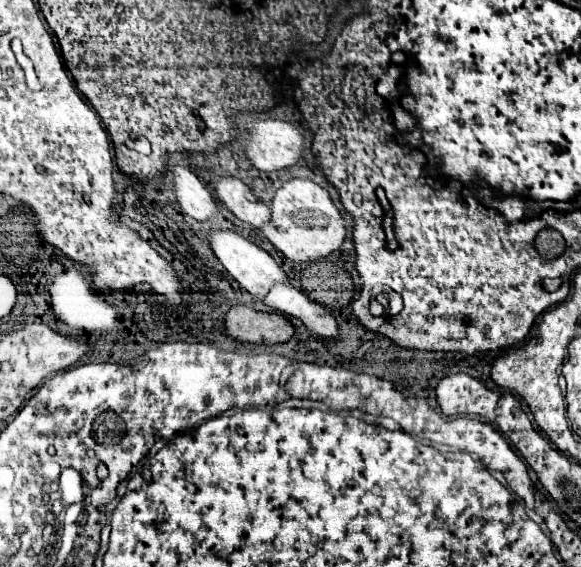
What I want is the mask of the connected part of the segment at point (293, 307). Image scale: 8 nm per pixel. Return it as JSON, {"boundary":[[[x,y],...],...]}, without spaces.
{"boundary":[[[277,282],[269,294],[263,298],[263,304],[275,312],[299,318],[309,330],[325,336],[337,336],[337,320],[323,306],[311,302],[301,290],[293,288],[289,282]]]}

